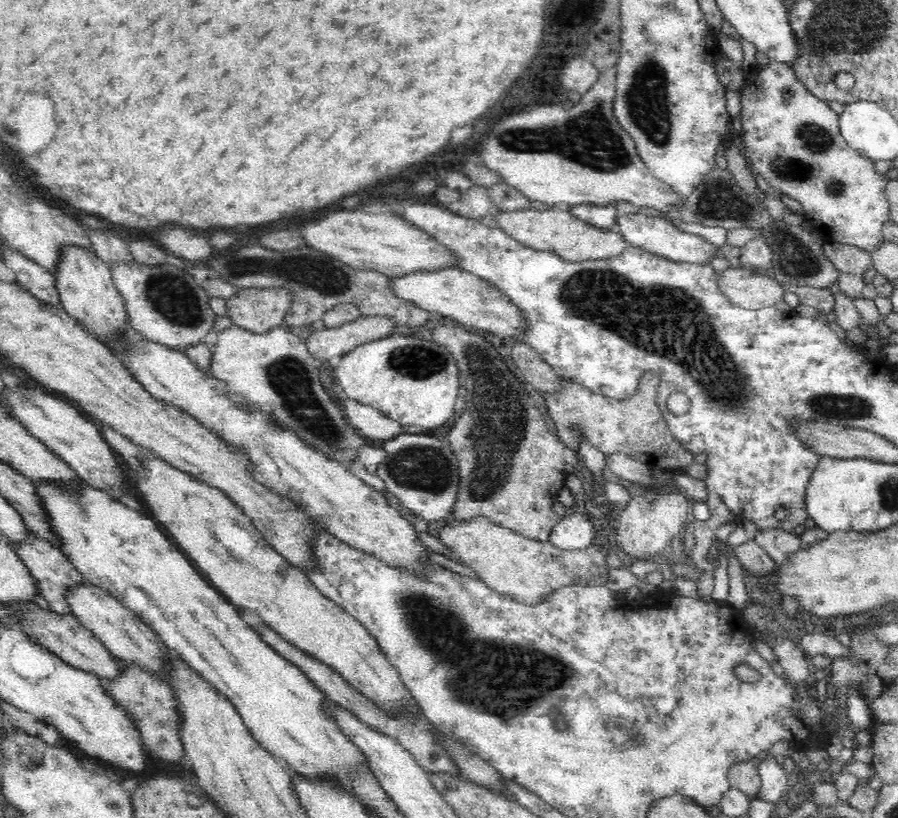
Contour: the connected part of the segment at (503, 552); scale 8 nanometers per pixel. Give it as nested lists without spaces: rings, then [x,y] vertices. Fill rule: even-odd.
[[[453,512],[435,534],[459,557],[460,563],[474,570],[484,585],[528,606],[548,599],[552,592],[564,586],[606,586],[608,583],[607,556],[595,544],[584,550],[559,550],[549,540],[536,541],[516,534],[483,516],[455,520]]]

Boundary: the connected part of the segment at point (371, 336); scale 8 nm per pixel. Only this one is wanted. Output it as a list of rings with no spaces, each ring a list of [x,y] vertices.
[[[360,315],[338,328],[324,327],[306,341],[310,354],[324,364],[333,356],[342,357],[361,344],[389,337],[396,328],[392,317]]]

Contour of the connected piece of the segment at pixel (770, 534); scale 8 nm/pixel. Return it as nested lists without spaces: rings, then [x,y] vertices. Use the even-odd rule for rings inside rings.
[[[780,528],[760,529],[755,534],[754,541],[766,550],[778,567],[784,566],[790,556],[801,548],[800,535],[788,533]]]

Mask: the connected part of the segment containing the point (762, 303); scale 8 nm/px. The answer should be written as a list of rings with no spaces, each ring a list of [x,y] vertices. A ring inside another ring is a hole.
[[[730,266],[717,274],[720,292],[734,305],[746,310],[775,306],[786,290],[775,278],[749,268]]]

